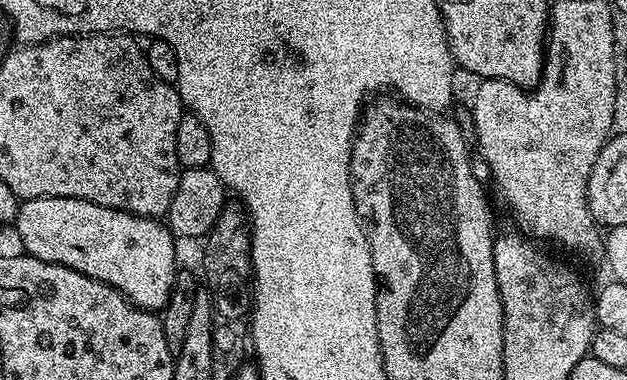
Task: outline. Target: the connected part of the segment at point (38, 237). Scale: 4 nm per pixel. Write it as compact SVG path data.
M45 196L35 200L23 200L18 205L18 240L29 255L44 262L68 266L88 278L96 278L121 292L131 304L147 310L162 310L169 301L176 275L174 268L175 237L165 223L148 216L137 216L115 208L105 208L87 200Z

